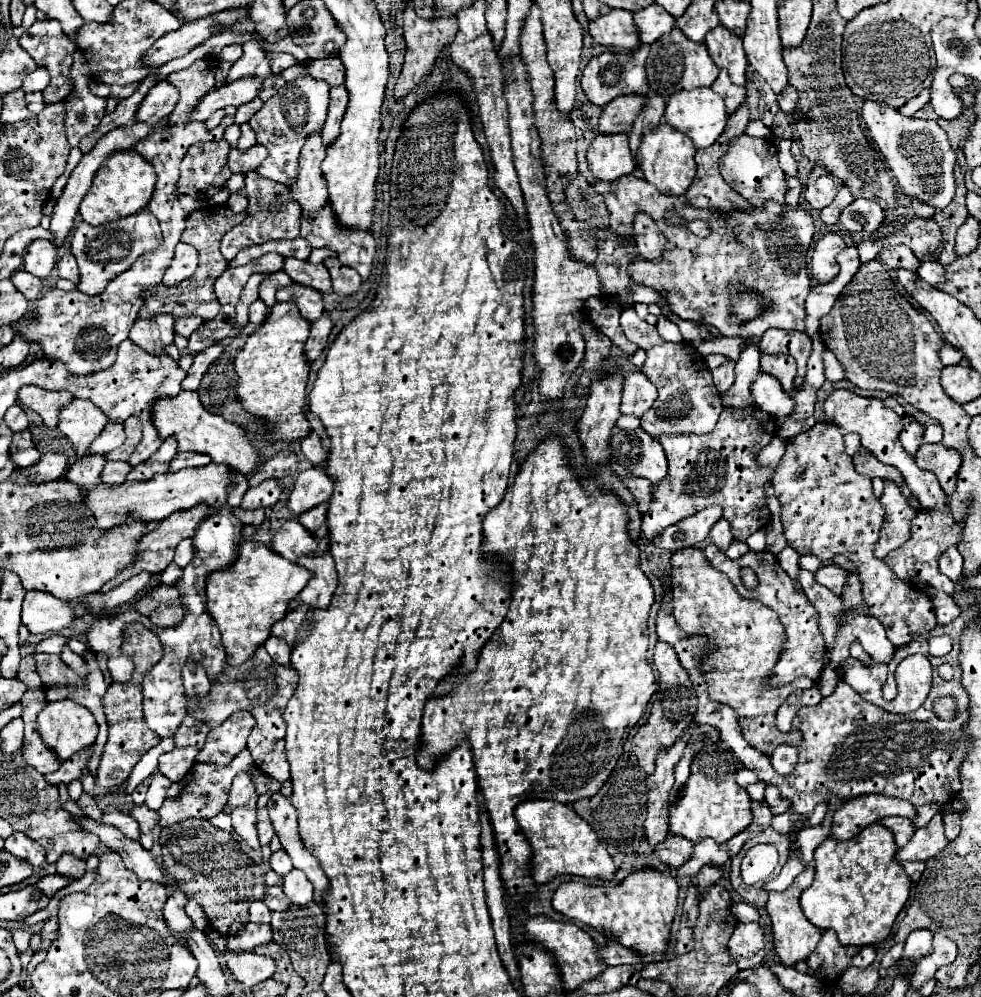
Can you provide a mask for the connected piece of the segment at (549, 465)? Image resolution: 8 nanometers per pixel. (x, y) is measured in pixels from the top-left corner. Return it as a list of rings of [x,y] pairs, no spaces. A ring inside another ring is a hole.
[[[548,433],[546,439],[530,451],[530,455],[520,463],[518,473],[514,475],[514,481],[510,487],[506,487],[504,499],[486,513],[484,517],[484,553],[488,555],[498,555],[504,561],[512,563],[512,573],[514,573],[514,589],[512,589],[512,603],[508,609],[508,615],[504,621],[504,625],[500,625],[494,635],[486,641],[484,649],[478,655],[478,663],[476,669],[470,673],[454,673],[448,675],[446,679],[442,679],[436,687],[438,697],[430,697],[426,701],[424,707],[424,719],[422,719],[422,741],[424,747],[418,753],[418,765],[424,769],[432,769],[434,761],[440,759],[444,753],[452,751],[458,741],[462,741],[468,735],[472,753],[474,753],[474,765],[476,765],[476,773],[478,773],[478,783],[480,789],[484,793],[484,803],[488,805],[488,813],[492,817],[492,825],[494,825],[494,837],[496,837],[496,847],[500,849],[500,859],[504,869],[500,869],[500,873],[504,873],[504,887],[506,891],[512,895],[514,901],[518,899],[526,899],[528,893],[534,891],[534,881],[532,877],[528,877],[528,857],[532,857],[532,853],[528,853],[528,841],[524,839],[520,827],[516,825],[514,819],[514,807],[520,801],[532,799],[532,797],[554,797],[560,803],[572,803],[576,799],[582,797],[592,797],[596,795],[596,791],[600,789],[600,785],[604,785],[604,781],[608,779],[610,771],[614,769],[620,753],[622,753],[622,743],[624,743],[624,735],[626,729],[634,727],[638,723],[638,719],[642,717],[646,703],[650,701],[652,693],[656,691],[656,681],[654,681],[654,671],[648,665],[646,659],[646,651],[648,651],[648,613],[650,607],[654,603],[654,589],[650,579],[644,575],[644,571],[640,569],[640,549],[638,543],[630,537],[628,533],[628,507],[620,501],[620,497],[614,491],[608,489],[600,489],[594,491],[592,495],[582,487],[578,475],[574,475],[574,467],[570,465],[572,457],[566,449],[566,445],[562,443],[562,439],[556,433]]]

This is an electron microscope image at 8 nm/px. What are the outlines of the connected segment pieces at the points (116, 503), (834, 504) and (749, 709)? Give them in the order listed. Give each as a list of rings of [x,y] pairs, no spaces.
[[[204,465],[194,469],[182,469],[176,473],[160,473],[146,481],[126,481],[122,485],[104,485],[100,483],[96,489],[84,491],[84,497],[88,501],[88,507],[92,509],[92,515],[96,517],[96,523],[104,529],[108,525],[116,525],[124,513],[136,513],[138,517],[144,517],[146,521],[162,521],[168,517],[168,513],[190,509],[192,505],[198,505],[200,501],[222,507],[226,505],[226,487],[230,483],[230,469],[228,465]]]
[[[816,423],[812,429],[798,433],[792,437],[786,445],[786,453],[780,461],[780,467],[772,475],[772,483],[776,489],[776,497],[782,503],[782,525],[784,535],[788,539],[788,545],[792,545],[796,551],[810,551],[814,553],[822,563],[830,561],[834,555],[848,555],[848,559],[856,565],[856,575],[862,581],[862,593],[868,607],[868,613],[874,615],[878,621],[882,621],[888,639],[894,647],[900,647],[908,643],[916,633],[926,633],[936,625],[934,607],[930,597],[914,583],[900,581],[890,567],[874,557],[874,547],[880,537],[880,525],[884,521],[884,507],[880,499],[872,493],[870,477],[862,477],[856,473],[852,465],[852,457],[844,451],[842,431],[834,423]]]
[[[680,549],[670,561],[674,619],[688,635],[704,633],[712,637],[710,653],[702,663],[702,671],[708,677],[710,697],[736,709],[746,741],[762,753],[770,755],[782,743],[800,745],[803,740],[800,731],[792,729],[782,733],[776,727],[776,711],[792,691],[808,689],[812,687],[812,681],[800,677],[788,685],[770,685],[770,673],[786,643],[786,633],[778,617],[772,615],[772,609],[760,605],[758,601],[740,597],[728,577],[724,577],[724,573],[720,573],[714,565],[708,565],[702,549]]]

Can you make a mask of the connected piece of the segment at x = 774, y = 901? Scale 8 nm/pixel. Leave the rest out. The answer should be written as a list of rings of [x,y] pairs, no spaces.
[[[806,867],[796,879],[794,883],[782,891],[782,893],[776,893],[776,891],[770,891],[768,893],[768,903],[766,903],[766,911],[770,915],[770,921],[772,921],[772,935],[774,935],[774,951],[776,955],[780,957],[780,963],[784,965],[794,965],[796,961],[802,961],[806,959],[812,949],[818,945],[820,937],[822,937],[822,931],[818,927],[814,927],[806,915],[802,913],[802,907],[800,907],[800,893],[812,885],[814,881],[814,867]]]

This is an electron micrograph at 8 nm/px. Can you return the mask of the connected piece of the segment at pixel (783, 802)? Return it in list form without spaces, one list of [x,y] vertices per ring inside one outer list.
[[[768,785],[768,787],[766,787],[764,799],[766,799],[766,803],[768,803],[768,807],[772,809],[774,815],[784,813],[784,811],[790,807],[790,799],[784,799],[784,797],[778,793],[778,789],[776,789],[774,785]]]

